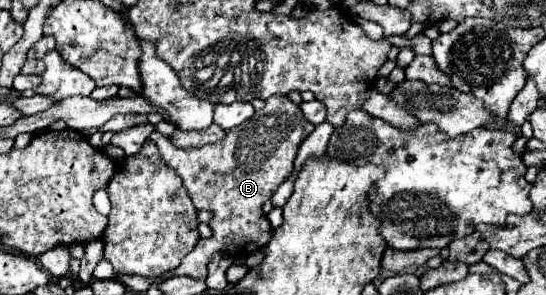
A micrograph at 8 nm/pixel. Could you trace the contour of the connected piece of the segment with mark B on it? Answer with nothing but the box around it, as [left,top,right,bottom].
[151,96,315,278]

